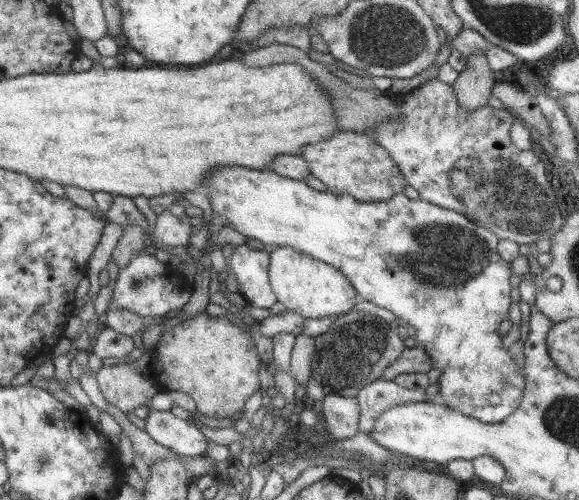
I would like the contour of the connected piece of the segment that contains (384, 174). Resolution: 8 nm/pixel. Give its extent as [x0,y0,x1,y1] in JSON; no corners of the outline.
[301,132,406,202]

